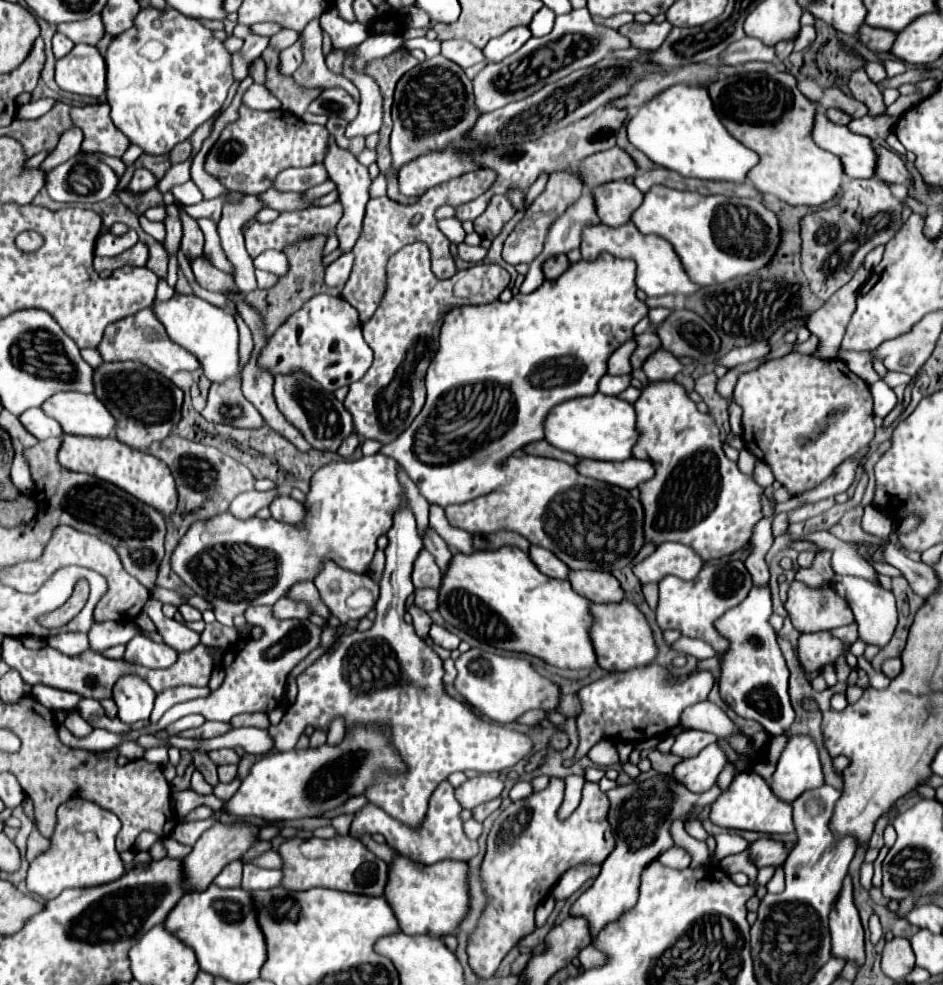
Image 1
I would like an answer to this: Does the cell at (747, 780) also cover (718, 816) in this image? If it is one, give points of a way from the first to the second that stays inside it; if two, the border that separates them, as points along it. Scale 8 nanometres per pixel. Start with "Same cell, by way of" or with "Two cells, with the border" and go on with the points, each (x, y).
Same cell, by way of (737, 800)

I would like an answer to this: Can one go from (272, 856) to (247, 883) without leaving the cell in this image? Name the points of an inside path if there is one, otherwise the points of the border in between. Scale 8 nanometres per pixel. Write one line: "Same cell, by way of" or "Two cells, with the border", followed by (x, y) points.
Two cells, with the border (252, 862), (253, 864), (256, 864), (258, 867), (282, 870)

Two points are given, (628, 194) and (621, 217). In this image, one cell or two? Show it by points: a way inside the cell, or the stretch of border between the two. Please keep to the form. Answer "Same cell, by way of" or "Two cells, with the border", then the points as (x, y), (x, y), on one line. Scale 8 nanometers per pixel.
Same cell, by way of (618, 206)

